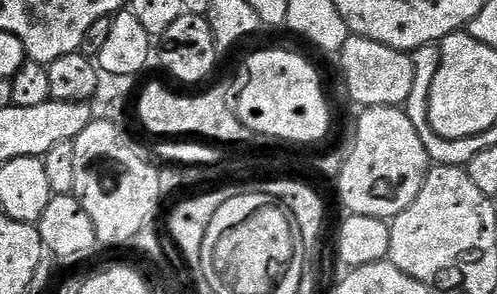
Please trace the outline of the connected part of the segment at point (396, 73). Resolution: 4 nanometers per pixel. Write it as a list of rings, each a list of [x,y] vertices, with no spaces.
[[[352,36],[340,51],[338,61],[344,69],[344,82],[348,85],[348,94],[357,102],[357,107],[403,107],[411,99],[416,63],[405,51],[395,50],[369,38]]]

